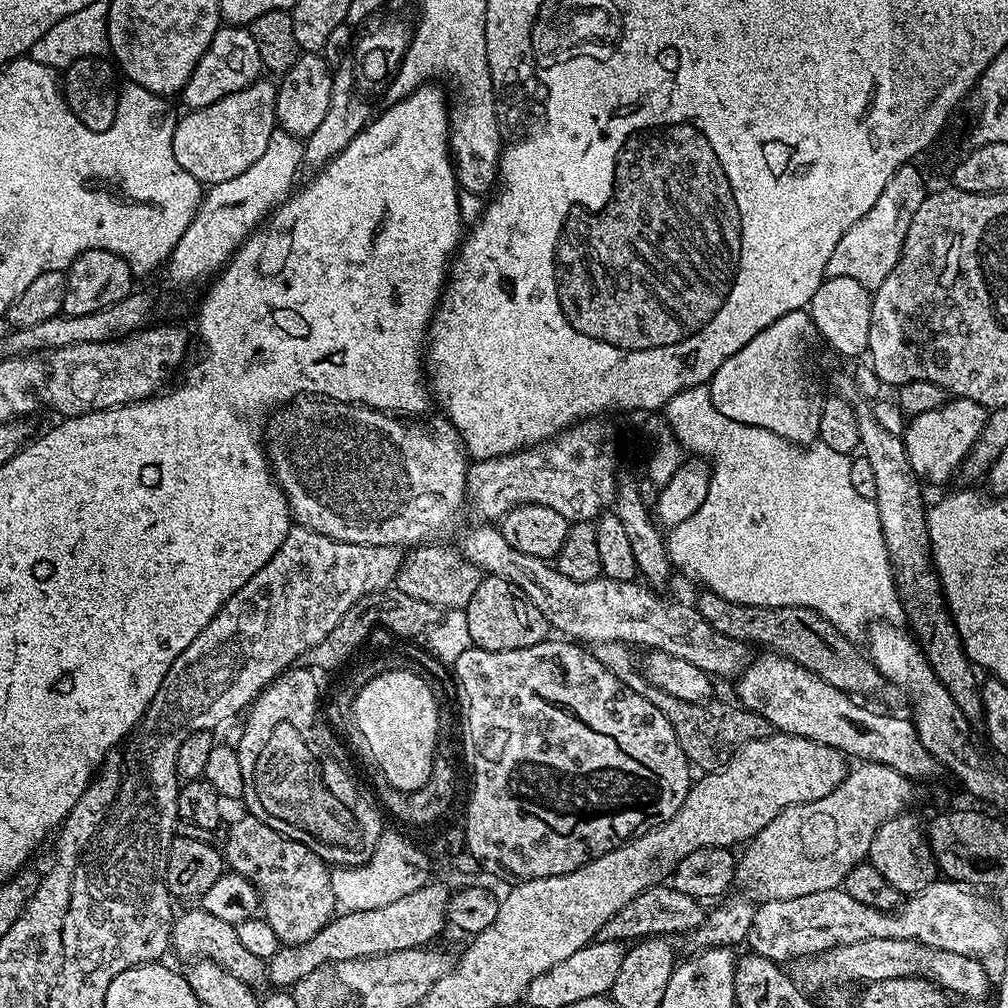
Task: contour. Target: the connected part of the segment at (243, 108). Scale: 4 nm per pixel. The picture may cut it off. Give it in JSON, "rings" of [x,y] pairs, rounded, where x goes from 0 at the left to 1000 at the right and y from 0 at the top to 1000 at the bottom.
{"rings":[[[259,77],[253,79],[248,85],[220,97],[203,107],[191,107],[184,110],[175,120],[173,129],[173,157],[177,157],[177,165],[185,169],[199,184],[209,185],[216,181],[228,181],[228,177],[236,177],[240,169],[252,165],[256,157],[260,157],[260,152],[264,150],[264,145],[268,145],[268,137],[271,131],[275,130],[274,121],[274,89],[275,84]]]}

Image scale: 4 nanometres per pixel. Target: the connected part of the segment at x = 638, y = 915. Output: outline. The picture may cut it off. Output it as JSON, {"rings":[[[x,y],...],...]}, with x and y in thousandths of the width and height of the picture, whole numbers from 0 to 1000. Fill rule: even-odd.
{"rings":[[[656,875],[621,895],[621,899],[617,899],[617,903],[613,903],[613,907],[609,907],[609,911],[605,911],[601,919],[597,919],[594,932],[631,935],[644,929],[667,931],[670,925],[682,927],[700,915],[698,901],[699,898],[685,887],[677,887],[677,883]]]}

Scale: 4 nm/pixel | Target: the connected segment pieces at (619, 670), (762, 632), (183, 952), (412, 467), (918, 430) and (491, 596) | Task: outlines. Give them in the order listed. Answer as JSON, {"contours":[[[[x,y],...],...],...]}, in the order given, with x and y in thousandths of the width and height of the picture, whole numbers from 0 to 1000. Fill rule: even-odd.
{"contours":[[[[620,636],[597,637],[590,640],[589,646],[593,657],[597,657],[597,661],[601,661],[601,665],[605,665],[605,669],[609,669],[609,673],[613,673],[618,679],[625,681],[625,685],[640,690],[646,698],[653,700],[653,704],[657,704],[657,708],[661,708],[661,716],[665,716],[665,720],[673,732],[673,740],[677,740],[684,759],[689,760],[691,763],[694,761],[695,767],[711,766],[713,762],[724,756],[727,745],[734,739],[767,729],[767,720],[764,716],[760,716],[760,712],[749,710],[747,706],[741,705],[729,697],[726,699],[710,698],[711,696],[697,698],[677,696],[677,692],[663,690],[657,685],[646,682],[638,666],[633,665],[633,655],[627,652],[628,644]]],[[[701,585],[695,586],[695,591],[688,595],[688,602],[712,625],[712,629],[720,629],[729,635],[737,635],[743,641],[758,639],[759,644],[772,647],[792,657],[800,665],[812,669],[823,681],[850,691],[861,690],[872,679],[875,672],[868,658],[860,655],[849,644],[846,636],[840,635],[815,609],[807,603],[796,601],[740,601],[739,599],[726,599],[720,593]]],[[[193,899],[188,905],[181,906],[180,909],[178,906],[172,912],[170,939],[173,944],[175,940],[175,944],[179,948],[210,952],[251,982],[258,982],[261,976],[263,978],[267,975],[263,953],[258,952],[256,946],[248,946],[248,942],[244,942],[244,938],[240,938],[240,934],[234,926],[234,918],[220,915],[220,911],[214,911],[199,899]]],[[[298,395],[289,403],[282,403],[273,410],[274,418],[264,425],[264,447],[266,458],[270,461],[270,470],[278,479],[278,485],[284,490],[286,501],[290,507],[291,517],[299,524],[307,524],[323,534],[331,534],[335,538],[347,538],[359,542],[420,542],[433,538],[436,533],[452,516],[456,503],[462,500],[462,472],[466,453],[460,442],[460,434],[443,416],[429,417],[425,425],[421,421],[400,421],[400,416],[384,409],[376,409],[374,405],[365,405],[361,401],[344,401],[338,397],[324,395]]],[[[944,395],[929,407],[919,407],[919,411],[904,414],[895,436],[901,447],[903,462],[910,473],[917,478],[922,476],[925,480],[933,480],[946,472],[966,442],[976,422],[977,412],[978,407],[972,401]]],[[[481,570],[459,605],[469,640],[478,645],[518,645],[546,631],[538,605],[534,605],[534,601],[530,601],[514,581],[510,581],[510,577],[502,577],[502,573]]]]}

